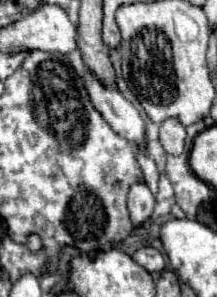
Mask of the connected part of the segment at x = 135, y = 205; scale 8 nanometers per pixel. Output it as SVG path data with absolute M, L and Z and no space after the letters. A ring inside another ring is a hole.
M138 181L138 183L134 183L130 187L130 193L128 193L128 211L130 211L130 217L132 217L134 225L144 223L152 215L154 205L156 205L156 197L152 195L152 191L148 189L146 183Z

